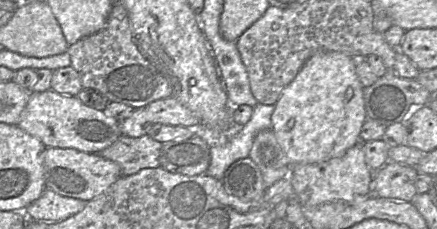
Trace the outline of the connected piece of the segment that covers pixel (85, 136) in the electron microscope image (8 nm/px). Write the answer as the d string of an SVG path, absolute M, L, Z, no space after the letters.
M51 89L31 94L17 126L38 138L46 147L72 148L96 154L122 135L120 122L115 118L85 105L76 96L63 95Z

